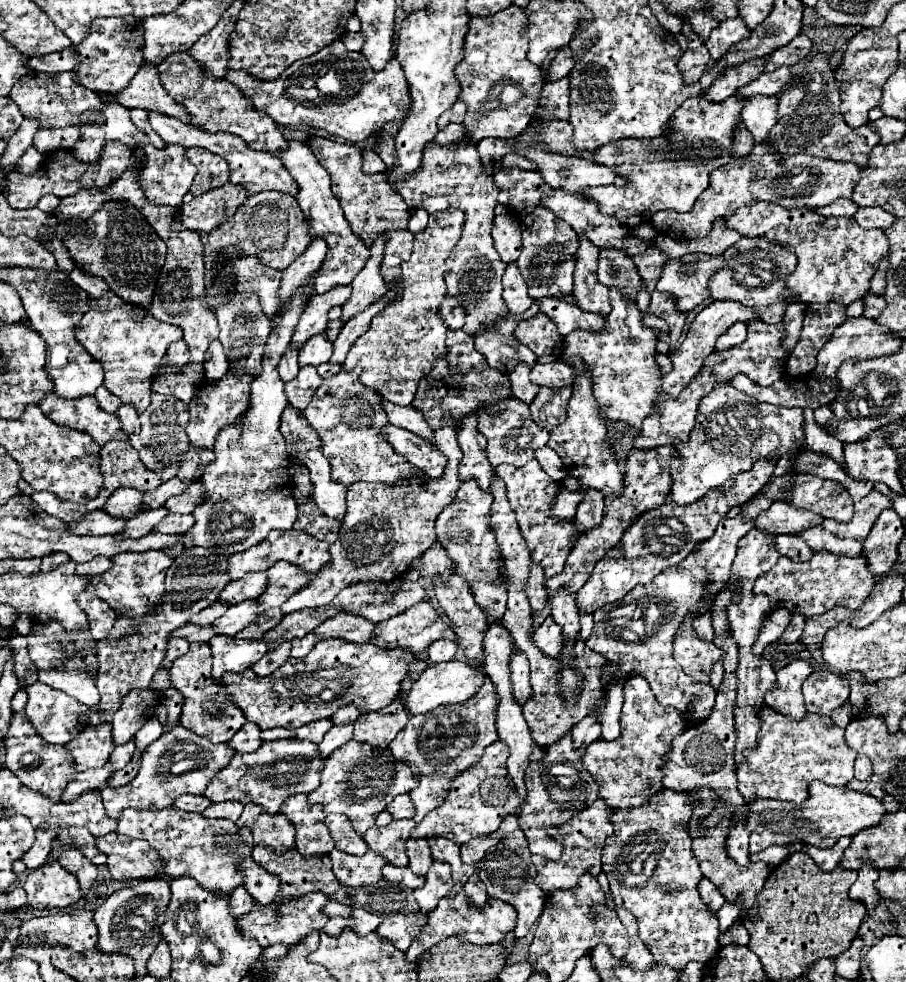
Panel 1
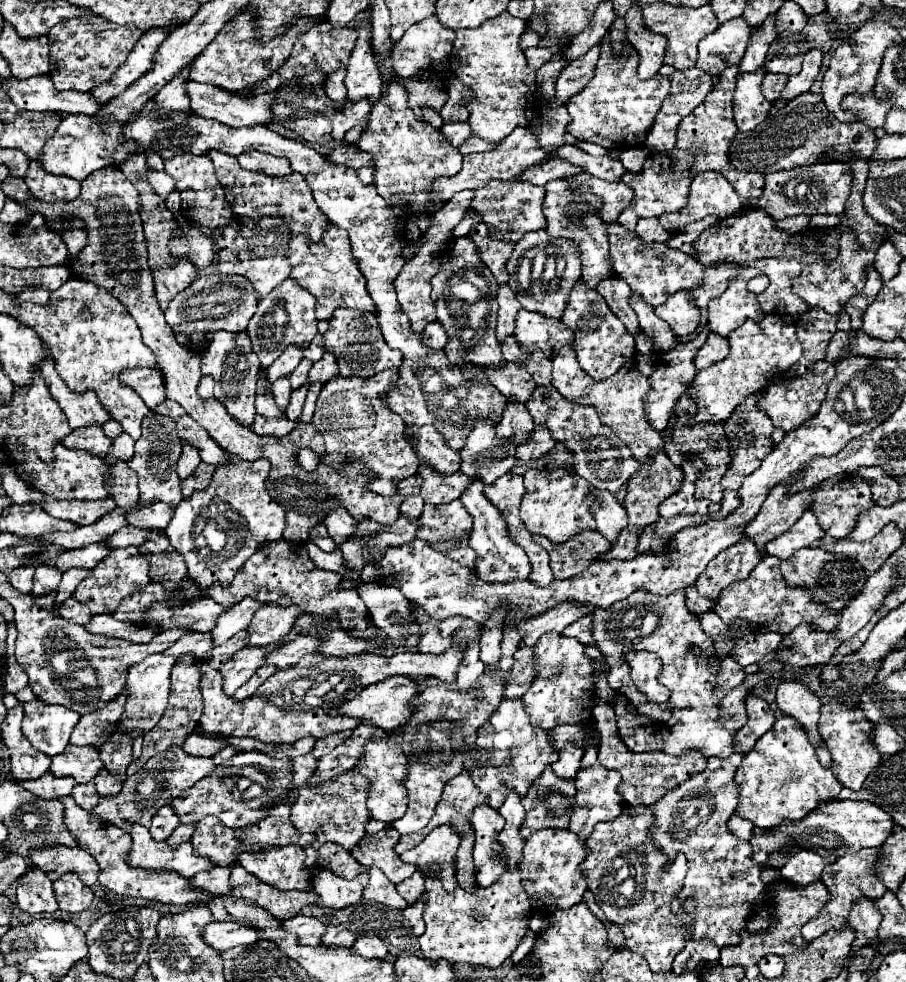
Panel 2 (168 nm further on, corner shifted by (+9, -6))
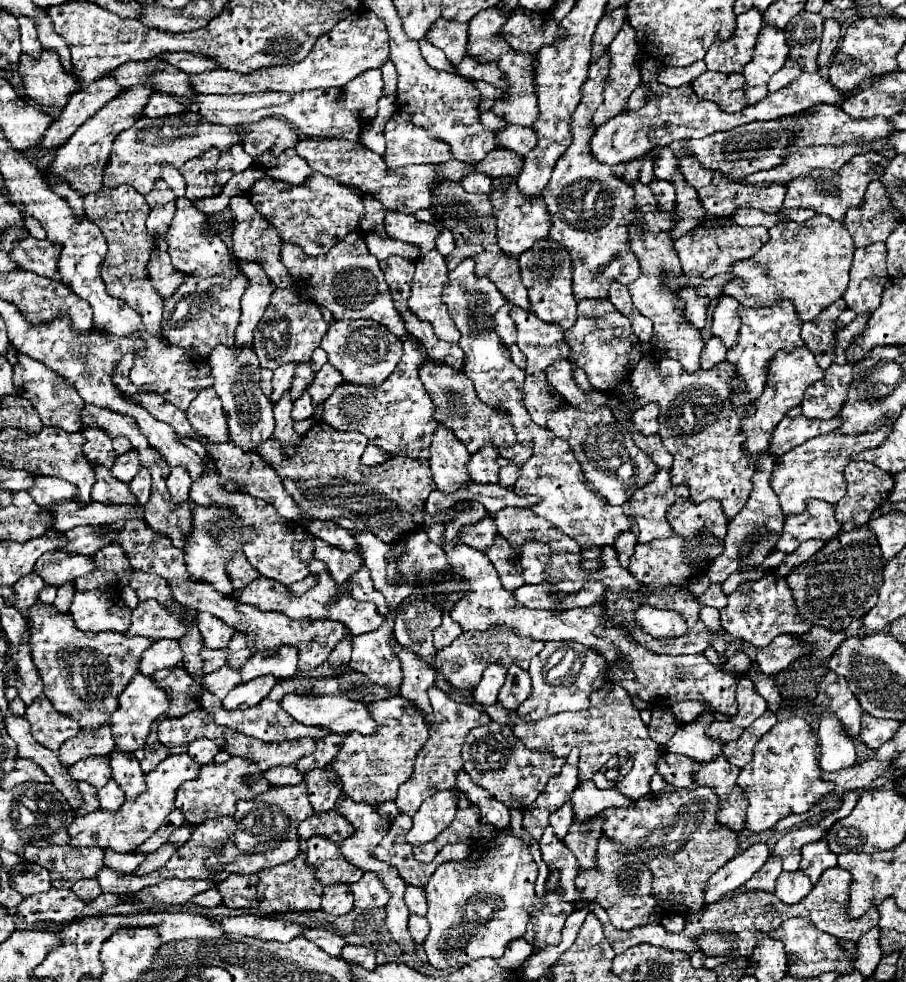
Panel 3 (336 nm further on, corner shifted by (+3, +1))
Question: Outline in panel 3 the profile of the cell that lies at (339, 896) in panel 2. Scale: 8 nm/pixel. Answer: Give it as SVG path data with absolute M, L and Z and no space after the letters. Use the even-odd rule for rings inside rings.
M327 885L321 897L321 909L331 915L345 915L353 909L353 899L347 885Z

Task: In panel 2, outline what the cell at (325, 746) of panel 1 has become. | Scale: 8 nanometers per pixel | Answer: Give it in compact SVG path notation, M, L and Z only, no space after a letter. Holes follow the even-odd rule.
M305 754L305 756L297 756L293 758L293 786L299 788L307 782L307 778L313 776L315 766L317 766L317 758L313 758L313 754Z

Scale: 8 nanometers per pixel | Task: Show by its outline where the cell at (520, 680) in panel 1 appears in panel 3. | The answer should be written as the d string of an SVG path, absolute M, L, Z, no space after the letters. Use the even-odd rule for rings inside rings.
M481 725L471 735L467 735L463 745L463 769L469 773L473 783L487 789L497 801L505 803L509 809L529 807L537 795L543 791L547 781L559 775L565 759L553 757L543 751L527 749L507 725Z

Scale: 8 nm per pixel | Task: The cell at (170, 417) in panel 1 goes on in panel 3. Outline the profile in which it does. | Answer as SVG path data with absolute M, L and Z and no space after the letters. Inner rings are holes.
M151 465L149 471L153 477L153 491L151 491L151 501L145 505L145 523L153 531L167 535L175 547L183 549L183 539L187 539L187 531L191 529L189 503L183 503L171 511L169 509L171 499L165 487L165 479L161 477L161 467Z

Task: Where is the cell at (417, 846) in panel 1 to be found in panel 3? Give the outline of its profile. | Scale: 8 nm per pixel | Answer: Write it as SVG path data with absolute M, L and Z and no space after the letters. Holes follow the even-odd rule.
M407 885L405 903L407 903L407 907L409 907L409 911L411 911L413 915L425 917L425 913L427 913L427 901L425 901L425 895L423 895L423 889L421 889L421 887Z

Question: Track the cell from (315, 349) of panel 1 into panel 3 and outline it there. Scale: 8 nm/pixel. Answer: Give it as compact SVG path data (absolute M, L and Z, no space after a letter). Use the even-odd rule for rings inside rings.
M301 363L295 367L295 375L293 375L293 381L291 381L291 399L299 399L299 395L303 395L303 391L311 385L311 379L315 377L313 369L311 369L311 363Z

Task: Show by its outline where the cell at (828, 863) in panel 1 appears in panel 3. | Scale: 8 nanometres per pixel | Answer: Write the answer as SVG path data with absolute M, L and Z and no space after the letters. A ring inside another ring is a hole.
M825 839L809 843L803 847L803 859L801 859L801 871L811 879L811 883L817 883L821 873L825 869L831 869L837 865L837 855L831 853Z

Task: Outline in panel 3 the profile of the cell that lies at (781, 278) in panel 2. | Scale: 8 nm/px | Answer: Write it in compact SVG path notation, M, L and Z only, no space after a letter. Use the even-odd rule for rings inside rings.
M815 215L805 223L781 223L769 229L769 241L759 253L735 263L735 281L725 287L725 293L745 307L773 305L775 301L789 299L799 317L811 321L847 291L853 251L855 245L845 223L827 219L827 215Z

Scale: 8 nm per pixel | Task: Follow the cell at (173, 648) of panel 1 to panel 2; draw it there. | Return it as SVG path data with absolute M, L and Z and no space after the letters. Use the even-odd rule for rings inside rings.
M151 654L149 658L145 658L143 662L135 664L129 668L129 678L127 678L127 706L125 706L125 714L121 716L119 726L131 734L131 738L143 736L145 732L149 732L157 720L163 716L163 710L167 708L167 696L169 696L169 674L173 668L175 658L167 656L167 654Z

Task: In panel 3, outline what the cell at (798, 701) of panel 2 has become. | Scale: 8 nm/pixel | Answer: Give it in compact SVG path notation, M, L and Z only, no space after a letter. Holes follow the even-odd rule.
M823 713L819 721L819 739L819 765L823 771L839 771L855 763L855 743L853 739L847 739L833 713Z

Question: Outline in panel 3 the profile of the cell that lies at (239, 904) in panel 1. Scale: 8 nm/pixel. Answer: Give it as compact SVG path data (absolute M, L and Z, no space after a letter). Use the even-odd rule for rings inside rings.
M211 887L211 889L195 895L191 899L191 903L201 905L201 907L217 907L217 905L221 905L221 895L219 895L219 891L215 887Z

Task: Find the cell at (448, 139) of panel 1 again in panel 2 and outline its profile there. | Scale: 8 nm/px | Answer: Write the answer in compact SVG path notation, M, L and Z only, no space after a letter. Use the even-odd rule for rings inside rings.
M477 136L467 138L467 140L459 146L459 152L461 152L463 156L467 156L467 154L471 154L471 152L487 152L487 150L493 150L493 144L483 142L483 140L477 138Z

